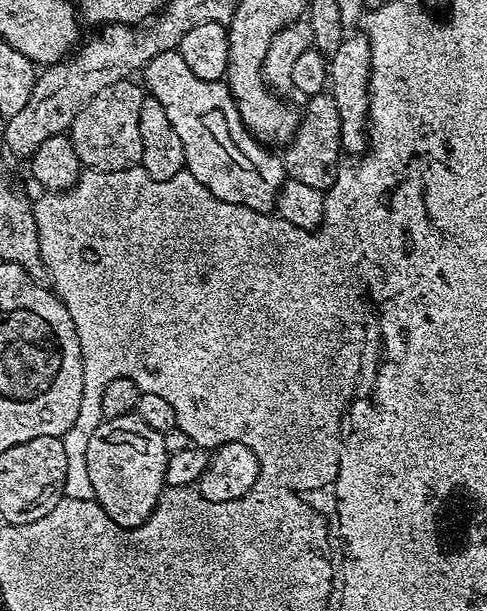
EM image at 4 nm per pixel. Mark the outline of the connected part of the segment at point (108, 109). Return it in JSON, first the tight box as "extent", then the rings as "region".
{"extent":[67,78,147,171],"region":[[[132,78],[120,79],[117,83],[107,85],[89,103],[84,104],[73,116],[73,126],[68,128],[67,135],[73,138],[72,154],[76,155],[82,168],[94,171],[125,171],[136,167],[143,157],[143,137],[139,137],[139,105],[147,97],[140,82]]]}

